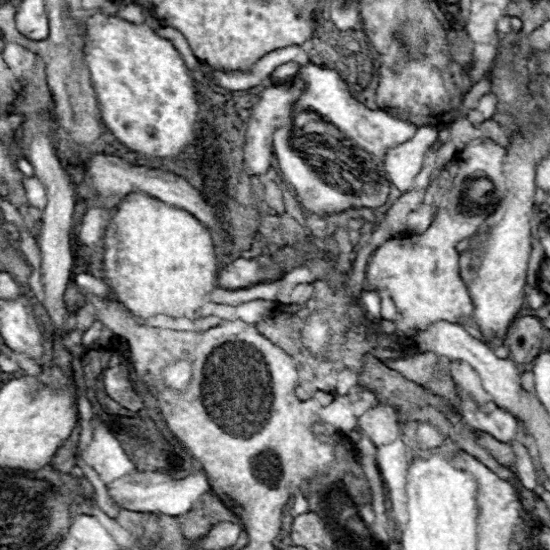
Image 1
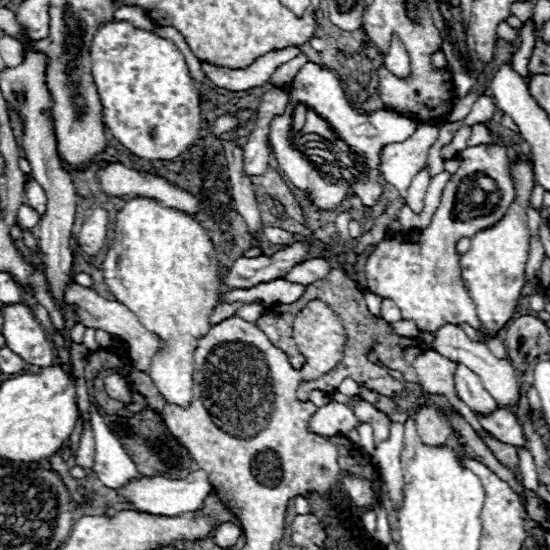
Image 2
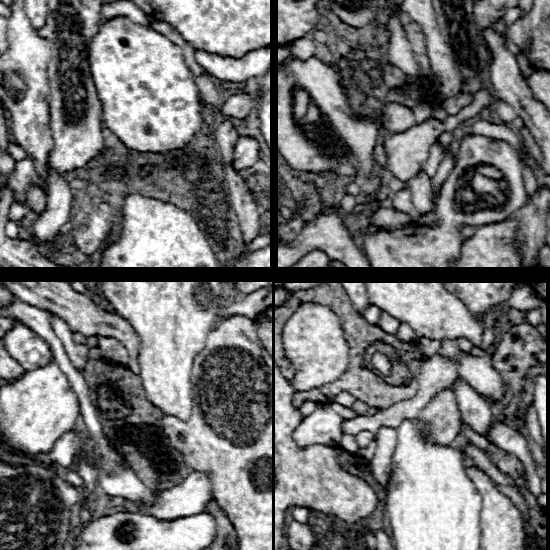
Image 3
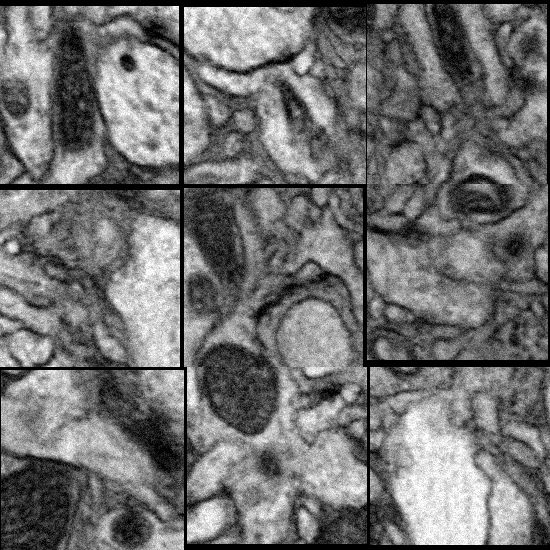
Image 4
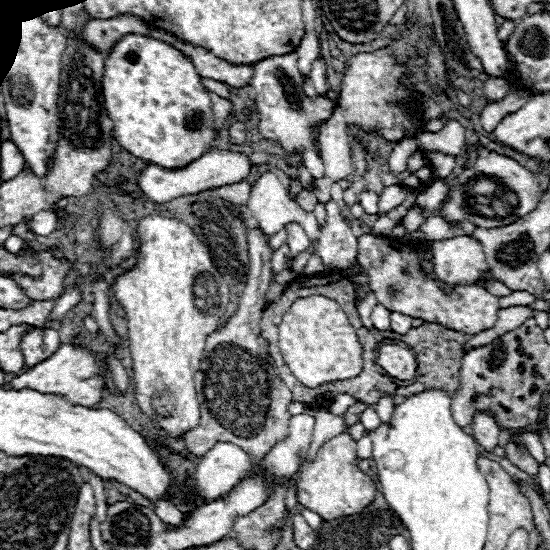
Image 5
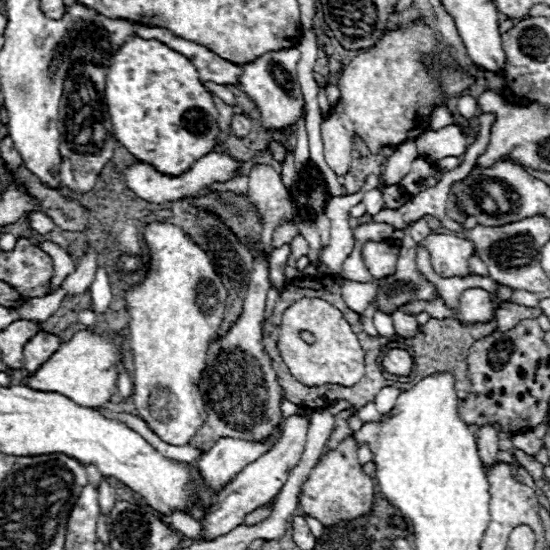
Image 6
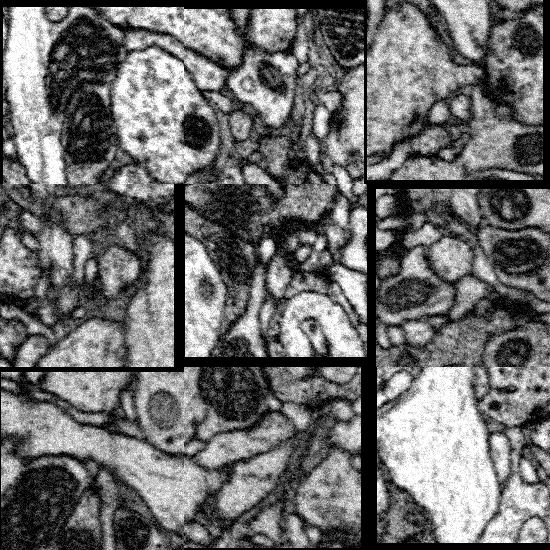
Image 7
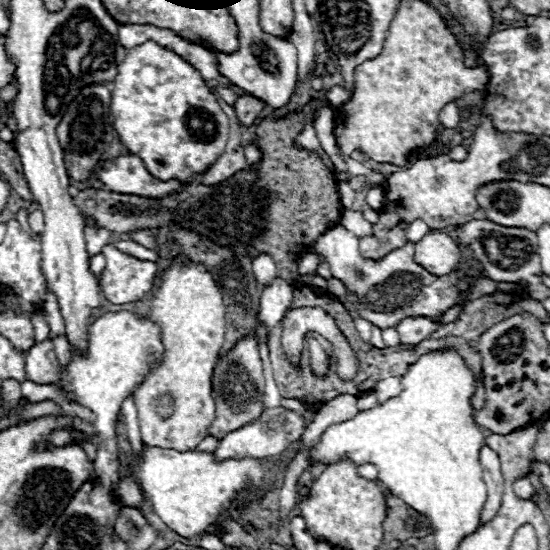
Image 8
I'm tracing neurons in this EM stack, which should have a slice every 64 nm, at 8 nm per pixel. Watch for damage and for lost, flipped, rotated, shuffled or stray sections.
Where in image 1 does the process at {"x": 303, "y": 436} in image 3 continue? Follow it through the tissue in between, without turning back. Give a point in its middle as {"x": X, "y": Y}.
{"x": 343, "y": 414}

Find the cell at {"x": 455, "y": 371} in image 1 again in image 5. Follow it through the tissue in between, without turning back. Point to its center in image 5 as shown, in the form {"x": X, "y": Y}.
{"x": 486, "y": 431}

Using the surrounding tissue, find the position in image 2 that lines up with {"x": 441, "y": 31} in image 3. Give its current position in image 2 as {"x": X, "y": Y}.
{"x": 439, "y": 40}

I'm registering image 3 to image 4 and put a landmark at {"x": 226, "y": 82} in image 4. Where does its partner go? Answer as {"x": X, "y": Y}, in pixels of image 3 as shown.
{"x": 221, "y": 66}

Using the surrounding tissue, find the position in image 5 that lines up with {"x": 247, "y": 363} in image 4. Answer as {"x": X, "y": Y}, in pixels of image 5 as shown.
{"x": 251, "y": 359}

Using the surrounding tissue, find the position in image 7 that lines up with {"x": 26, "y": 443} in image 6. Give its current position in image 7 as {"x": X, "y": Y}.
{"x": 26, "y": 448}

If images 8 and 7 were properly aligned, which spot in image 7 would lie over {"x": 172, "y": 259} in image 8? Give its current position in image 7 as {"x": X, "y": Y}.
{"x": 163, "y": 259}

